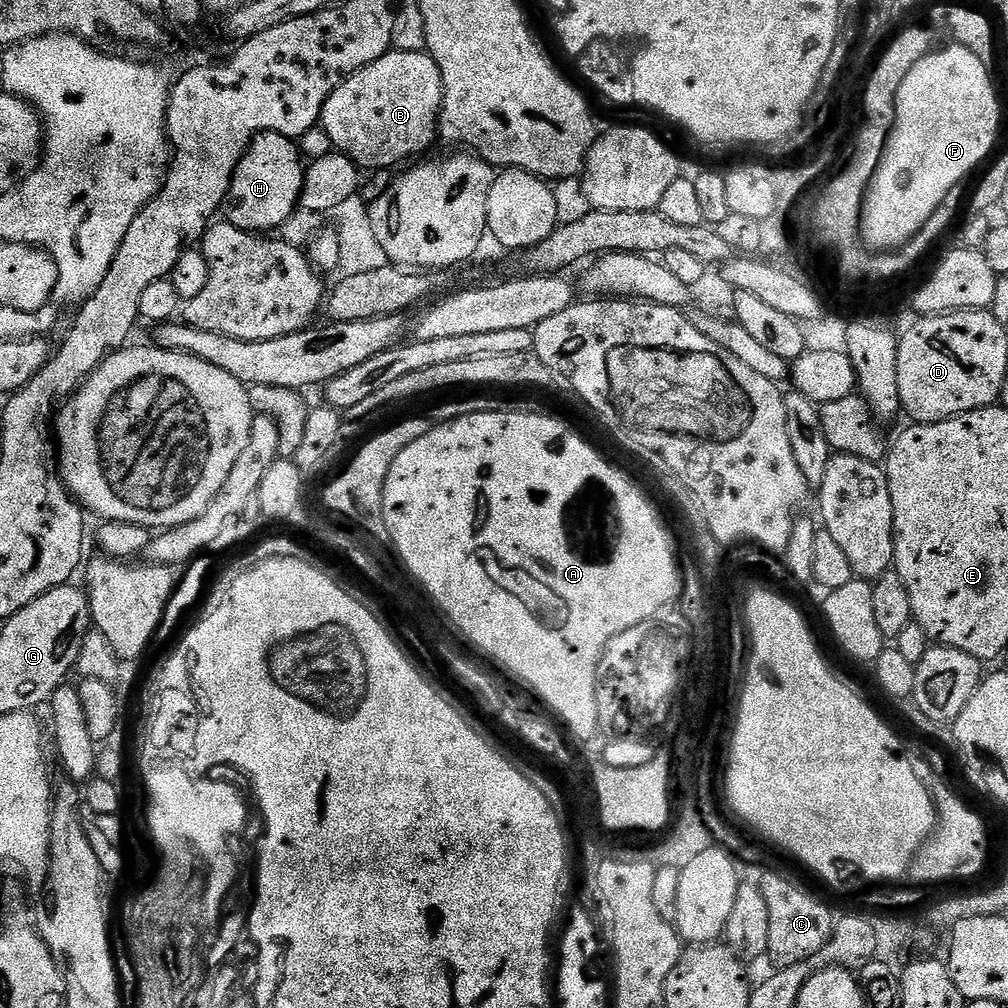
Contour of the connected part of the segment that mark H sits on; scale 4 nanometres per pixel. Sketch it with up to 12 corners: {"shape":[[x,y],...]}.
{"shape":[[253,136],[232,175],[227,219],[275,233],[301,207],[295,139]]}

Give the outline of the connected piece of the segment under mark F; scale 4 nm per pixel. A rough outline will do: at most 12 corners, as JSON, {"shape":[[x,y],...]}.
{"shape":[[958,43],[896,92],[863,202],[897,250],[1000,132],[993,73]]}

